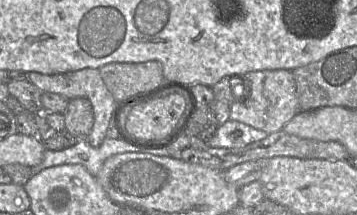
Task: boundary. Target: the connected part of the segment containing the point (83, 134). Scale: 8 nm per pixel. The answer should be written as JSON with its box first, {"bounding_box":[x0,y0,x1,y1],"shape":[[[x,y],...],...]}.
{"bounding_box":[63,97,94,138],"shape":[[[84,97],[69,99],[63,112],[65,130],[75,138],[87,138],[94,124],[91,102]]]}

